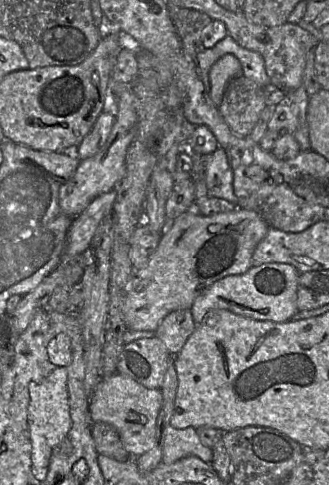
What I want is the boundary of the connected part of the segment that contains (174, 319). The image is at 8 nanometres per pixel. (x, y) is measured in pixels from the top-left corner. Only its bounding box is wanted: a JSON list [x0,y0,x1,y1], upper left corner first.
[155,309,196,356]

